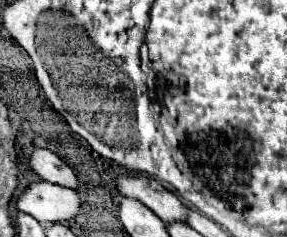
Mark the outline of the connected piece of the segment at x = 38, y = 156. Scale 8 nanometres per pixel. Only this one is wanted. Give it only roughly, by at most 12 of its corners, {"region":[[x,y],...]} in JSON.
{"region":[[47,149],[33,151],[31,167],[49,183],[77,191],[73,169]]}

